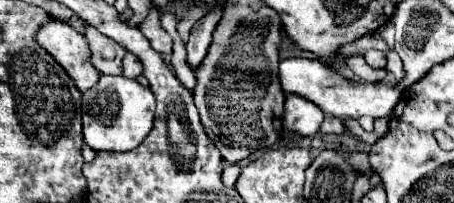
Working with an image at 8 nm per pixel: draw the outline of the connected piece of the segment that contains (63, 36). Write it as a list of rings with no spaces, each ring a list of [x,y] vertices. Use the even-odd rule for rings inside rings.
[[[49,21],[39,27],[35,41],[67,71],[83,93],[95,85],[99,71],[89,61],[89,45],[83,35],[77,35],[67,23]]]

